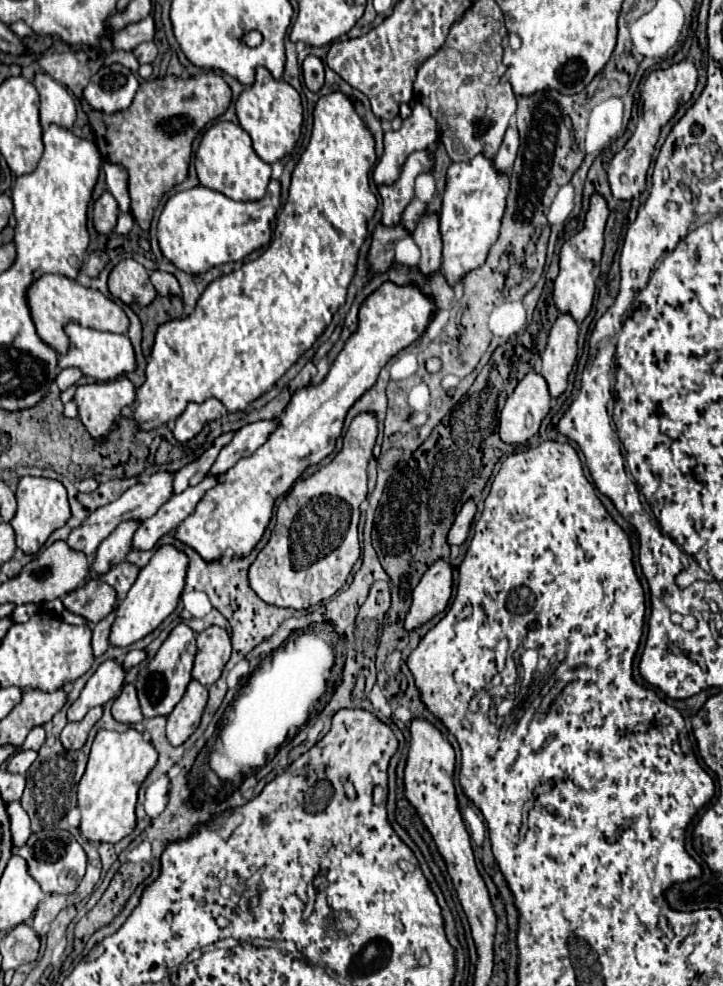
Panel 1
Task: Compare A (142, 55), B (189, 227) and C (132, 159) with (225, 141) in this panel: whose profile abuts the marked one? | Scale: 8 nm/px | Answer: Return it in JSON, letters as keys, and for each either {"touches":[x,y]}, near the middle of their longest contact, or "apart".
{"A":"apart","B":{"touches":[233,198]},"C":{"touches":[207,126]}}

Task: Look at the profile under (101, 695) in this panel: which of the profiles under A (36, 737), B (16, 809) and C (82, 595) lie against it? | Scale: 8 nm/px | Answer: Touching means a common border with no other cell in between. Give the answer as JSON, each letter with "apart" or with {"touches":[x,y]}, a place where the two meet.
{"A":"apart","B":"apart","C":"apart"}

